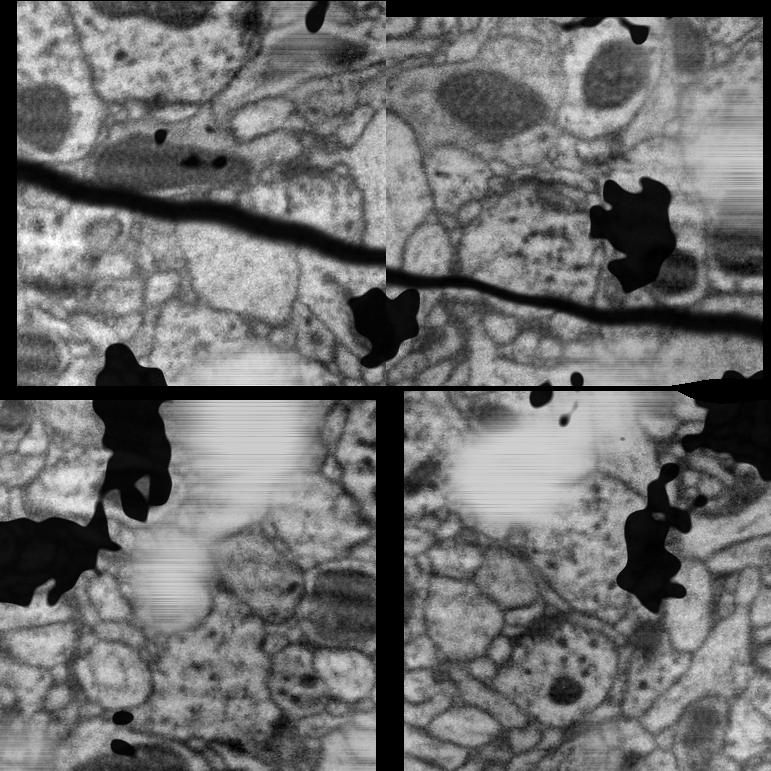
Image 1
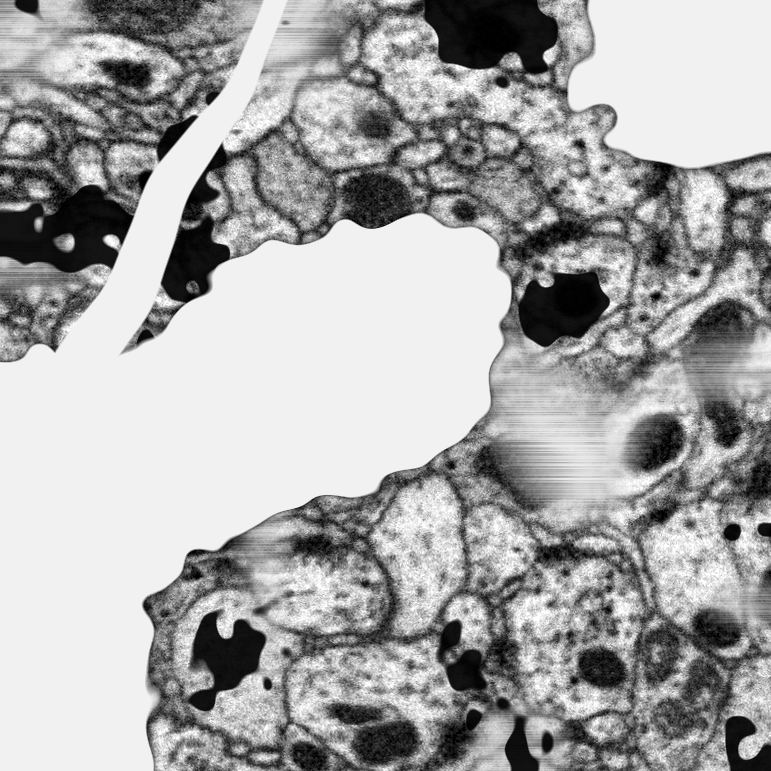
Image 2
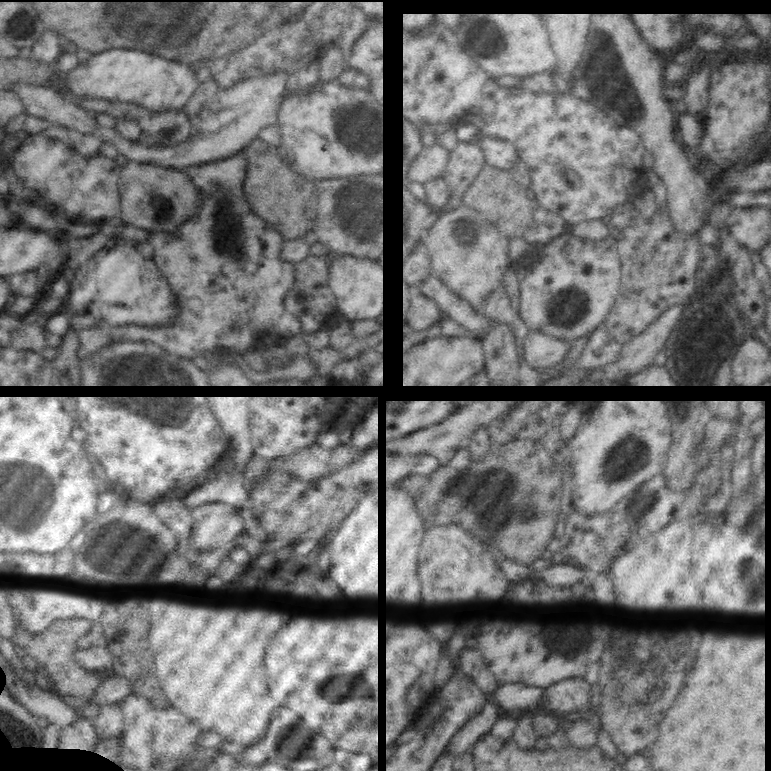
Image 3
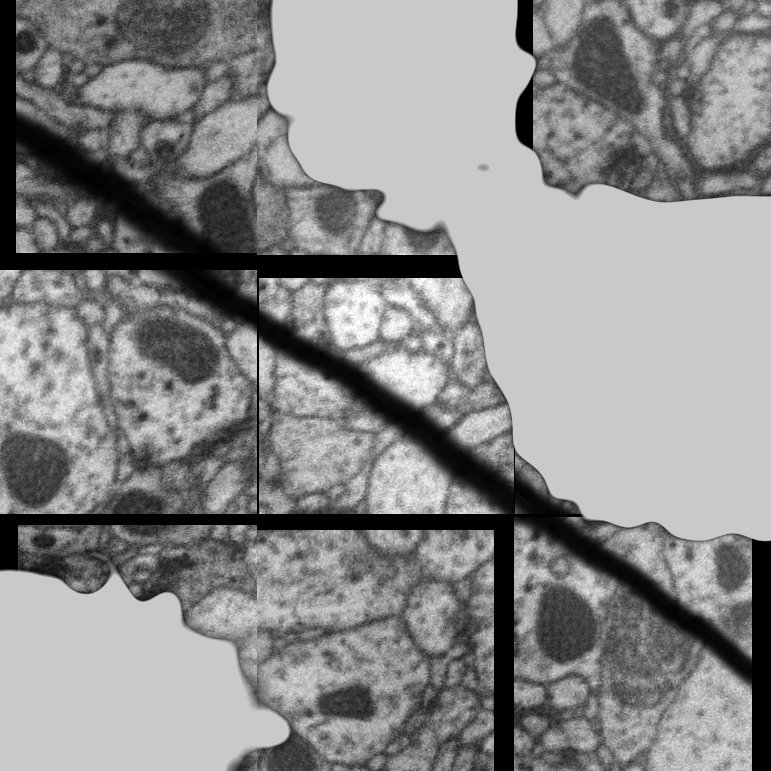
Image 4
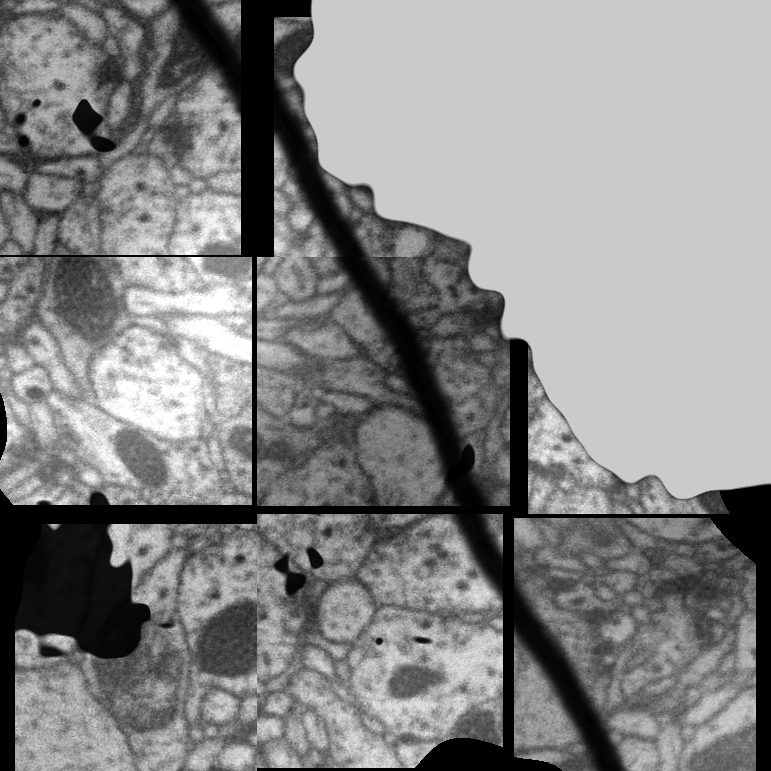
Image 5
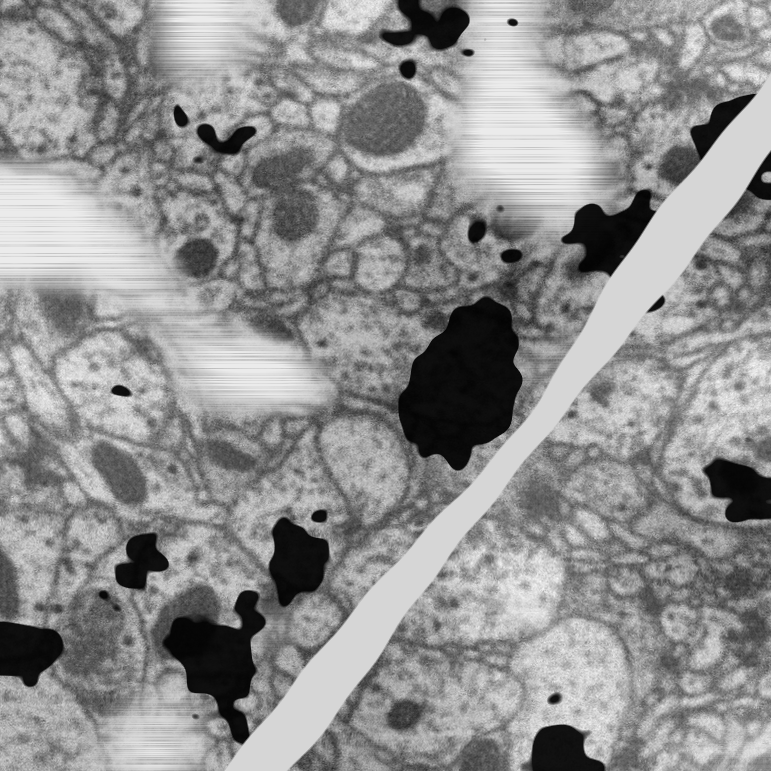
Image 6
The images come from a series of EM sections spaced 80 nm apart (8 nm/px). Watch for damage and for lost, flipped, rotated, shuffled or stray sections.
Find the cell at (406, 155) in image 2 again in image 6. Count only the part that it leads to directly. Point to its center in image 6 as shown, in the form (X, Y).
(326, 115)

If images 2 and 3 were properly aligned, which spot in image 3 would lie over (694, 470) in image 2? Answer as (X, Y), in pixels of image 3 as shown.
(663, 488)

